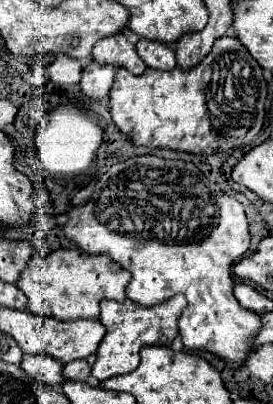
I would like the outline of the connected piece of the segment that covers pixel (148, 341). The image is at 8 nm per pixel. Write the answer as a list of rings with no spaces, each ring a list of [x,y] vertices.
[[[179,293],[175,297],[169,297],[167,301],[153,305],[153,307],[141,307],[135,301],[125,299],[123,303],[119,301],[101,301],[101,313],[99,321],[107,327],[107,333],[97,349],[97,361],[93,365],[91,375],[99,381],[105,381],[115,375],[131,373],[139,365],[139,349],[143,345],[171,345],[175,335],[179,333],[177,329],[177,319],[185,307],[185,297]]]

